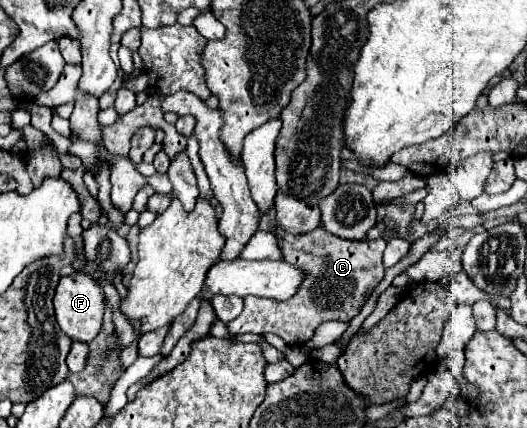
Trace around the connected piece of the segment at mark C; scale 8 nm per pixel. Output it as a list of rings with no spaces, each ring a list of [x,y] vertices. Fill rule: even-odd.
[[[322,224],[306,234],[292,234],[282,228],[276,228],[274,236],[284,254],[284,260],[296,268],[302,268],[304,280],[298,292],[284,302],[274,298],[246,296],[242,314],[232,322],[228,322],[230,334],[252,332],[262,336],[272,332],[278,334],[288,344],[302,346],[314,336],[320,324],[328,320],[350,322],[360,312],[372,290],[384,278],[384,266],[382,266],[382,252],[386,248],[384,238],[372,242],[346,240],[326,232]]]

